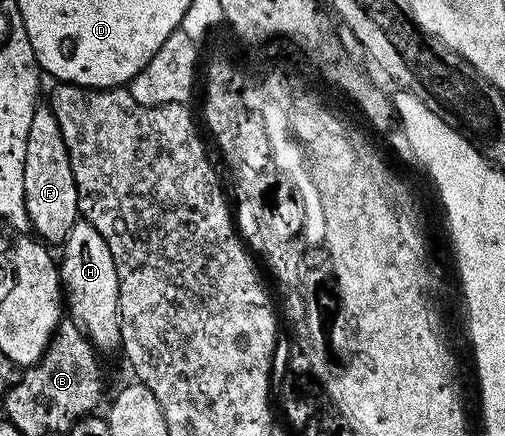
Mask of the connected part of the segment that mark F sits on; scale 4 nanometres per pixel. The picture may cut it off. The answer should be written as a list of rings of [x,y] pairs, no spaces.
[[[47,104],[36,105],[33,124],[29,124],[29,140],[25,144],[25,208],[30,229],[35,229],[34,233],[47,244],[66,242],[69,232],[81,218],[77,184],[61,136],[61,124],[57,124],[57,116],[53,116]]]

